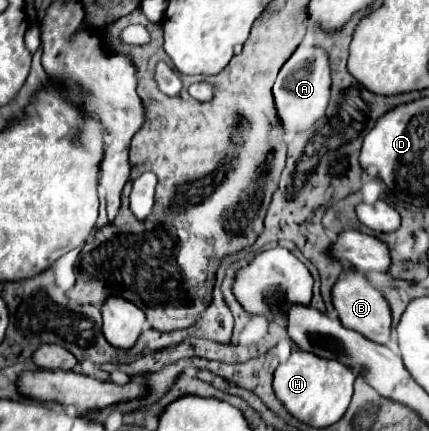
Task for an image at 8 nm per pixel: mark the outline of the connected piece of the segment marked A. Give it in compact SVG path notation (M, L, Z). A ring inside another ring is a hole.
M299 45L295 53L287 59L287 63L281 67L279 77L273 85L273 97L279 111L279 117L283 119L283 127L287 137L293 133L301 133L315 119L323 117L323 111L329 103L329 87L331 87L331 69L329 69L329 57L323 47L317 45Z

